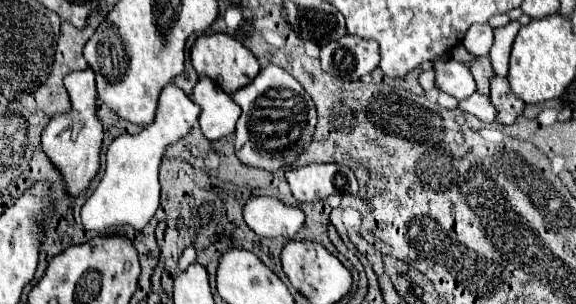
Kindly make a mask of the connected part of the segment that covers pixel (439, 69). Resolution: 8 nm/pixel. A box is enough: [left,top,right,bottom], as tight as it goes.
[434,59,476,101]

